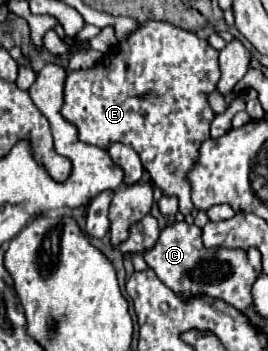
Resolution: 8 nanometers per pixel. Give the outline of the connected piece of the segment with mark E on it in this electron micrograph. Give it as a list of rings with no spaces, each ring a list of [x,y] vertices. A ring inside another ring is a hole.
[[[147,21],[143,23],[141,29],[137,29],[129,39],[121,41],[113,51],[109,51],[107,55],[103,55],[101,63],[97,63],[95,67],[87,69],[87,71],[71,71],[69,77],[67,77],[67,83],[65,83],[65,99],[63,99],[63,107],[61,107],[61,115],[77,129],[79,133],[79,139],[83,143],[91,143],[91,145],[97,145],[97,147],[103,147],[107,149],[109,143],[123,143],[123,145],[129,145],[137,151],[143,167],[147,167],[147,173],[149,177],[153,179],[153,183],[157,183],[157,187],[165,193],[165,195],[175,195],[179,199],[179,211],[183,215],[189,215],[191,209],[193,209],[193,201],[191,201],[191,191],[189,191],[189,183],[185,183],[185,171],[189,171],[189,167],[193,167],[193,159],[197,159],[197,147],[209,139],[209,125],[211,121],[215,119],[215,113],[211,111],[209,103],[207,103],[207,93],[209,91],[215,91],[215,85],[217,85],[217,79],[219,79],[221,71],[219,71],[219,63],[217,63],[217,51],[203,39],[199,39],[195,33],[189,33],[189,31],[183,31],[171,23],[163,23],[163,21]]]

